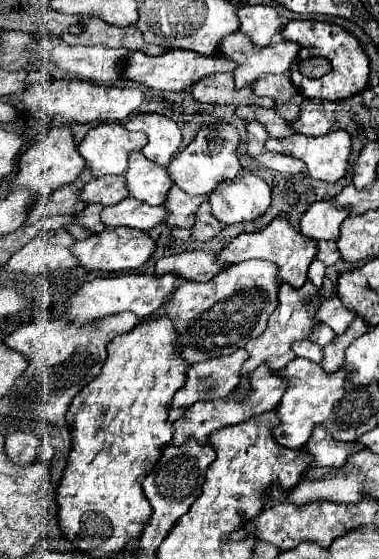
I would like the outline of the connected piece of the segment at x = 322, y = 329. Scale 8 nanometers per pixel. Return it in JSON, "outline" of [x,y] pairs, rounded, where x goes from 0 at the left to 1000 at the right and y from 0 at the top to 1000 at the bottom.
{"outline":[[[844,578],[826,589],[815,599],[815,608],[836,614],[847,621],[855,621],[873,614],[887,603],[887,597],[879,590],[858,580]]]}

